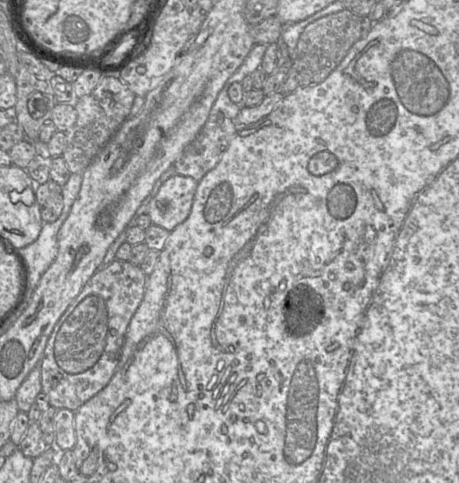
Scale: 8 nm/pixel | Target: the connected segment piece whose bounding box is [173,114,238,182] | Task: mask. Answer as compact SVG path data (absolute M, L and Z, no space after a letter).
M223 114L209 115L197 137L186 147L181 157L173 167L178 175L190 176L199 182L209 171L219 163L224 151L238 131L235 121Z

